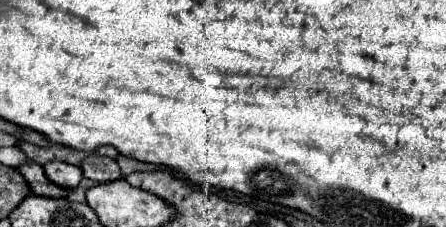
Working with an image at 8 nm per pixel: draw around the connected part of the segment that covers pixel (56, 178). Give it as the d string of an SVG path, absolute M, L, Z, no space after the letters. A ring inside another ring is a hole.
M51 161L45 165L45 175L51 183L63 187L63 189L75 189L83 177L81 169L75 165L67 165L61 161Z

